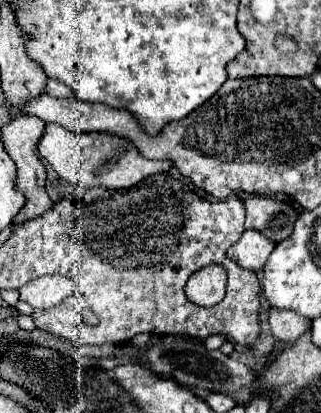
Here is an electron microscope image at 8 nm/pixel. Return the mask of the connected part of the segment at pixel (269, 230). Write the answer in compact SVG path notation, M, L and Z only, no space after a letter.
M247 197L245 199L247 229L257 229L271 241L283 241L293 233L293 225L297 219L297 211L283 203L275 201L271 197Z

